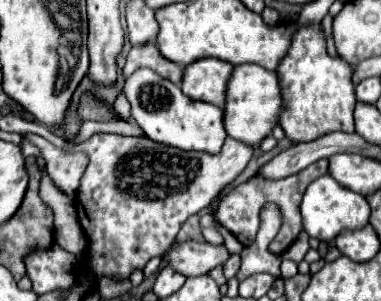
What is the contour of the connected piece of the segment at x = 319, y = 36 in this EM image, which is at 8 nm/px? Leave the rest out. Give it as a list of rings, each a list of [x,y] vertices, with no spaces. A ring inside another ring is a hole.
[[[322,24],[298,26],[292,34],[290,48],[280,60],[278,84],[282,92],[282,112],[280,126],[286,136],[294,142],[310,142],[328,132],[354,132],[354,84],[352,84],[352,66],[342,58],[332,58],[326,52],[326,34]]]

